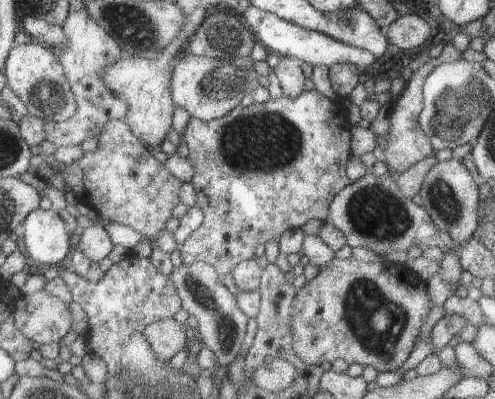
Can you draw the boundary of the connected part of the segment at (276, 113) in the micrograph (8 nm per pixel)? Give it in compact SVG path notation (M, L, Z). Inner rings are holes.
M315 89L303 91L299 93L297 98L287 98L286 96L279 99L269 99L264 103L257 104L252 102L249 106L241 107L240 105L233 107L228 113L221 115L213 120L202 121L198 118L190 118L184 126L181 140L187 145L189 149L187 158L193 167L193 175L191 183L195 190L196 201L195 204L203 213L203 220L200 226L193 230L185 239L182 245L178 245L178 251L181 255L181 263L190 265L194 262L203 261L210 264L216 273L222 277L232 271L238 263L244 260L254 259L254 247L260 243L264 245L266 241L274 239L278 243L278 239L282 231L286 229L296 229L302 227L306 221L310 219L320 219L324 221L329 212L329 205L332 198L343 187L346 187L351 181L346 176L344 169L346 169L346 161L351 154L351 133L346 117L346 109L317 92Z

